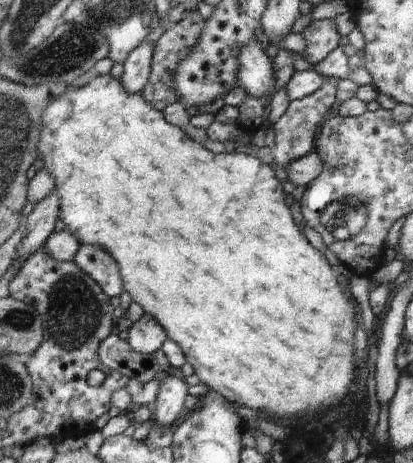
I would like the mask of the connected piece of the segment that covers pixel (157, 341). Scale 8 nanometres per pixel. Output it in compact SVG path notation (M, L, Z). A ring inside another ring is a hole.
M149 313L138 322L128 324L128 329L129 341L139 353L153 354L170 338L168 329Z

